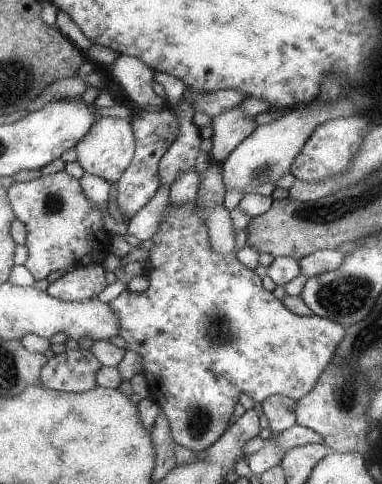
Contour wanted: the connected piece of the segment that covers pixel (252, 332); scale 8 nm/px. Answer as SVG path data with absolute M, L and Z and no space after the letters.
M191 199L179 207L175 205L167 205L163 211L163 220L157 233L153 235L153 247L149 249L149 259L145 263L145 275L149 280L149 288L143 292L131 292L124 289L113 301L108 301L109 307L115 311L115 315L119 317L119 337L125 339L124 349L127 351L135 351L139 357L143 359L143 369L141 373L148 381L150 395L153 395L160 411L163 411L169 419L169 427L171 427L171 437L177 442L177 445L195 451L195 453L203 452L207 447L213 445L229 427L229 419L233 415L234 405L239 402L239 395L246 393L250 395L255 402L261 403L267 396L273 394L281 394L295 401L299 401L301 397L305 397L317 383L319 375L323 373L327 364L332 360L336 353L337 347L344 337L346 326L341 325L331 319L311 315L311 316L298 316L291 313L285 307L282 300L277 299L273 292L267 291L263 287L262 279L255 273L255 270L249 269L239 261L235 253L229 255L221 255L215 253L209 245L209 232L207 223L201 219L199 215L199 205L196 199Z

